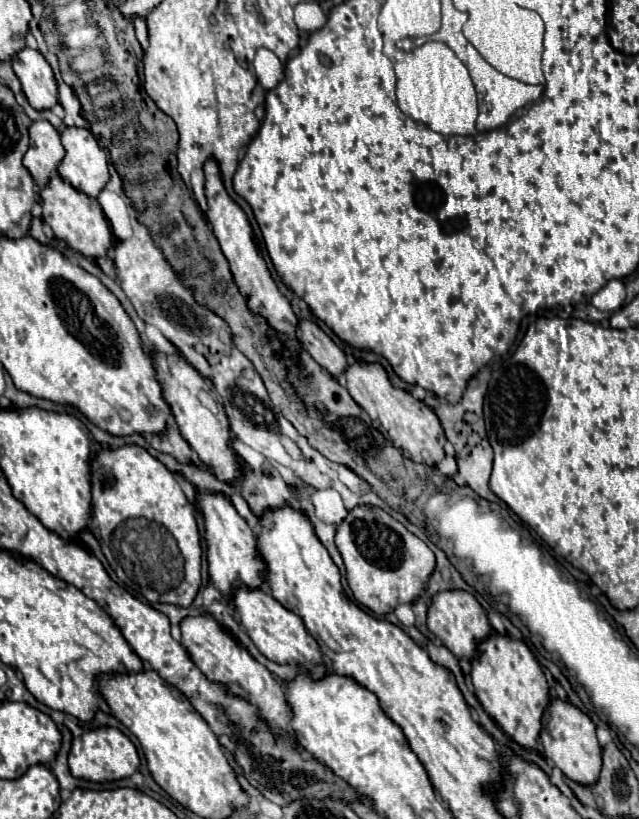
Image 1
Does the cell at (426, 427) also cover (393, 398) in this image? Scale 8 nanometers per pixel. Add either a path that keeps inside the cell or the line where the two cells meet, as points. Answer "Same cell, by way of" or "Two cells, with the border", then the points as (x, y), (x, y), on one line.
Same cell, by way of (408, 416)

